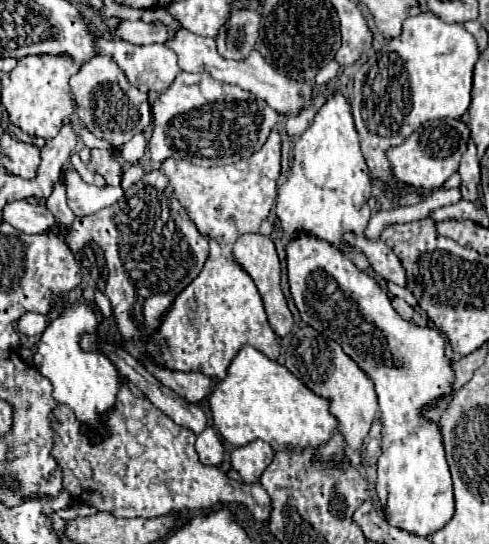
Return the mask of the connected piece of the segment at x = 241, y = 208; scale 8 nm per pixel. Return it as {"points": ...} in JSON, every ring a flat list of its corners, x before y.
{"points":[[273,130,261,150,231,166,201,168,185,160,167,158,161,170,197,230,209,240,209,258,201,274,183,288,163,314,159,328,147,340,125,342,125,350,139,362,147,356,153,364,175,372,203,372,209,378,225,378,227,368,241,346,251,344,267,358,279,356,279,342,271,330,263,302,251,276,235,262,233,244,243,234,259,232,275,196,281,170,281,138]]}

